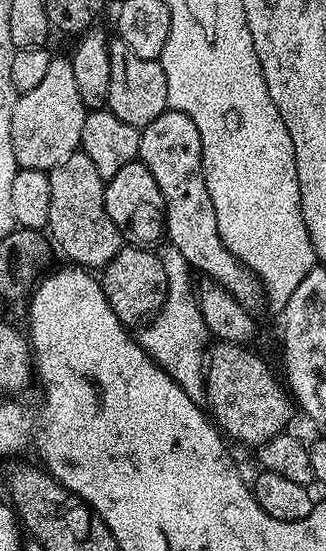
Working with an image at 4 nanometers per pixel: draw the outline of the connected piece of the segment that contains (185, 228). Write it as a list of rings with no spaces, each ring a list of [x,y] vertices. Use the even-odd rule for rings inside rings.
[[[167,109],[157,116],[157,120],[142,127],[138,161],[143,162],[149,172],[153,172],[153,180],[157,180],[157,188],[161,188],[161,196],[167,205],[166,241],[177,252],[181,252],[181,256],[185,256],[192,271],[199,273],[200,270],[204,279],[221,287],[246,308],[264,305],[265,295],[259,277],[235,258],[229,248],[225,248],[217,232],[217,212],[213,212],[213,200],[205,184],[201,132],[197,132],[197,124],[193,124],[185,112]]]

